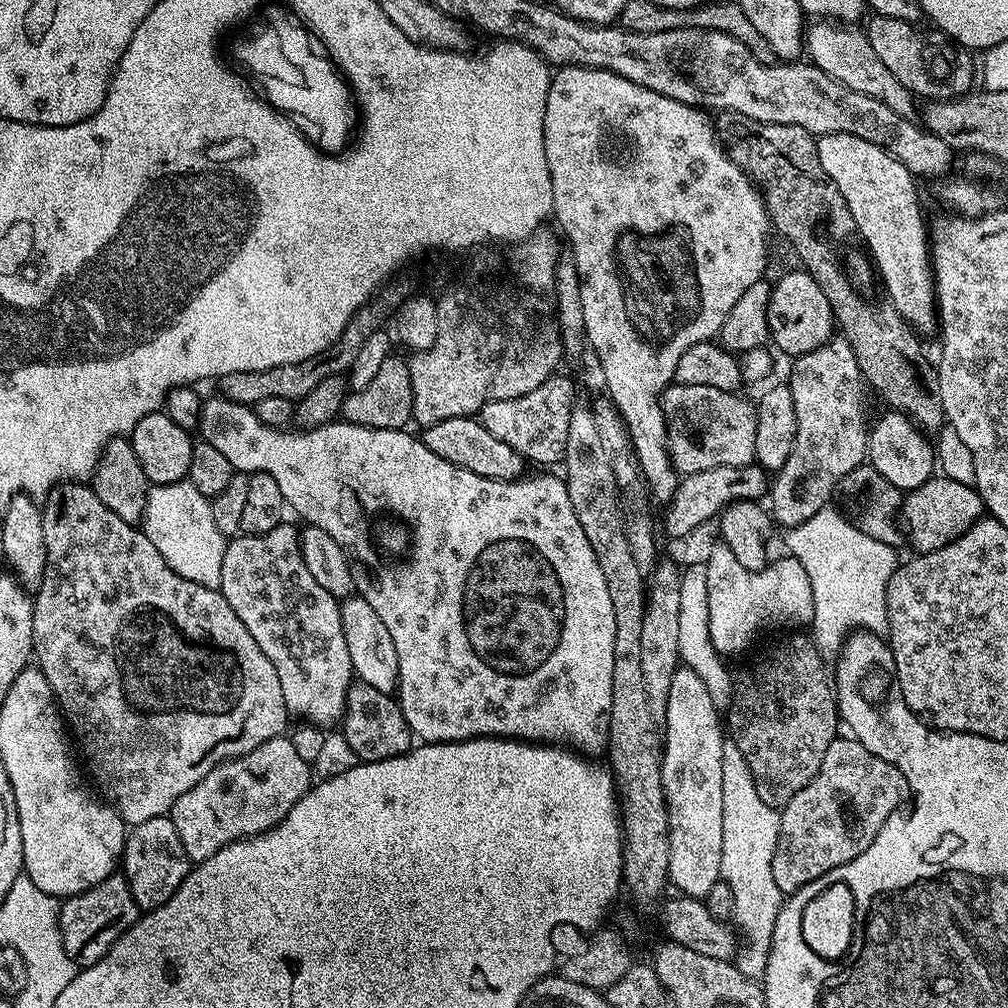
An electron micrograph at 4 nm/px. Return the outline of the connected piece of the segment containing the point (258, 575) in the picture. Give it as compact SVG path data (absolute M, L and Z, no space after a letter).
M285 522L274 526L274 530L266 530L266 534L241 534L229 539L224 545L222 582L218 590L226 602L230 602L230 610L242 618L242 626L250 630L262 654L270 658L289 713L317 726L339 725L344 718L346 694L354 683L350 650L346 647L346 634L342 634L342 616L337 597L322 590L322 586L318 586L316 579L310 575L306 562L302 562L298 528L291 522Z

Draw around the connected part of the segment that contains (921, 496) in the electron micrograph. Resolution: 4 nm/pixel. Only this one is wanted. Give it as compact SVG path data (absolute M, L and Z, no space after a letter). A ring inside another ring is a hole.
M943 474L933 475L931 480L922 482L914 491L907 493L907 503L912 503L908 516L912 519L912 544L917 553L933 552L966 534L974 522L985 515L984 500L975 487L962 482L954 482L954 478Z

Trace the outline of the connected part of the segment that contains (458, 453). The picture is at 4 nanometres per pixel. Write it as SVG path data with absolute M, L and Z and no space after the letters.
M463 416L462 418L446 418L446 422L434 422L423 429L424 445L438 458L450 462L459 468L470 470L482 478L495 480L515 480L526 472L524 457L514 450L514 446L506 446L506 442L498 442L490 430L481 424L479 419Z

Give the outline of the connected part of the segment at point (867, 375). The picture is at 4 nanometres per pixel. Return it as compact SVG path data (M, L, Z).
M721 111L720 117L715 117L714 127L717 137L737 166L749 176L760 189L764 197L764 205L768 210L771 227L784 235L784 240L796 251L803 267L822 286L822 294L832 307L833 321L842 331L842 339L848 343L850 350L854 350L854 358L860 367L863 383L872 388L888 403L889 409L903 412L909 416L917 428L928 434L939 433L945 427L944 411L942 410L942 390L940 389L940 373L937 365L928 361L924 348L920 345L921 337L914 331L912 325L906 323L893 310L891 303L875 304L867 300L865 293L848 279L845 268L845 255L841 254L844 244L854 238L856 227L852 221L850 210L832 179L822 170L822 162L818 160L816 149L817 137L812 136L802 126L782 126L770 122L758 122L754 118L746 118L746 114Z

